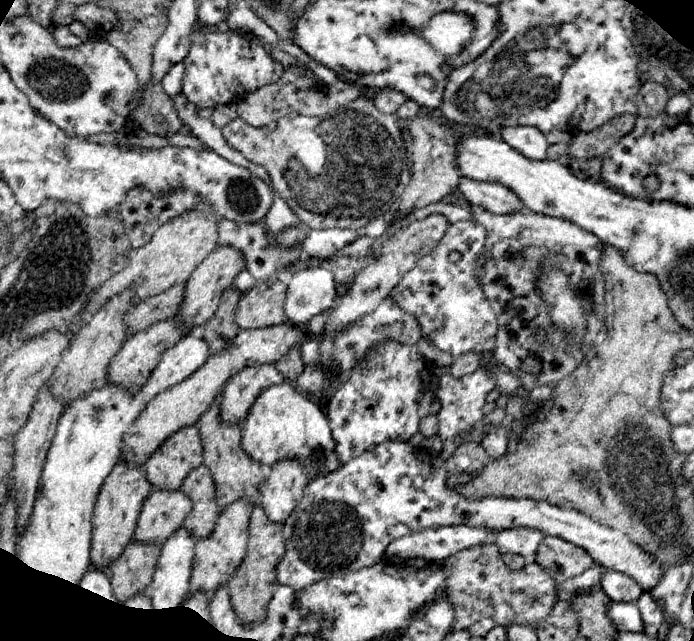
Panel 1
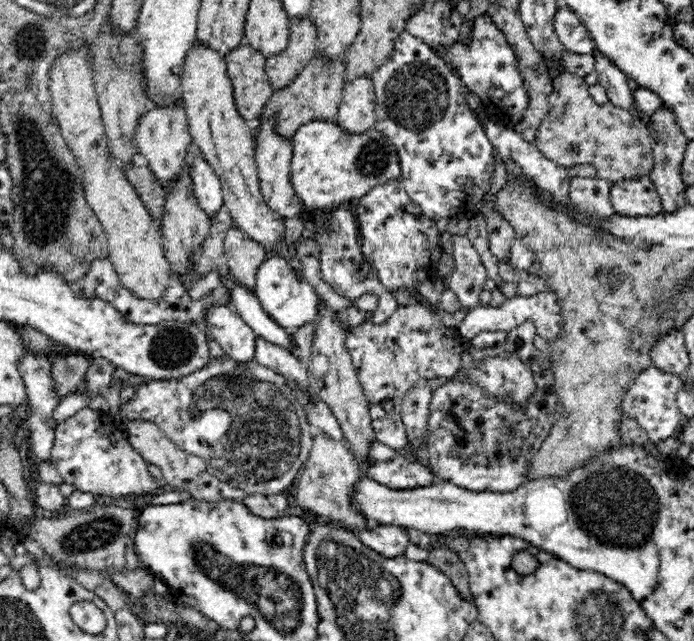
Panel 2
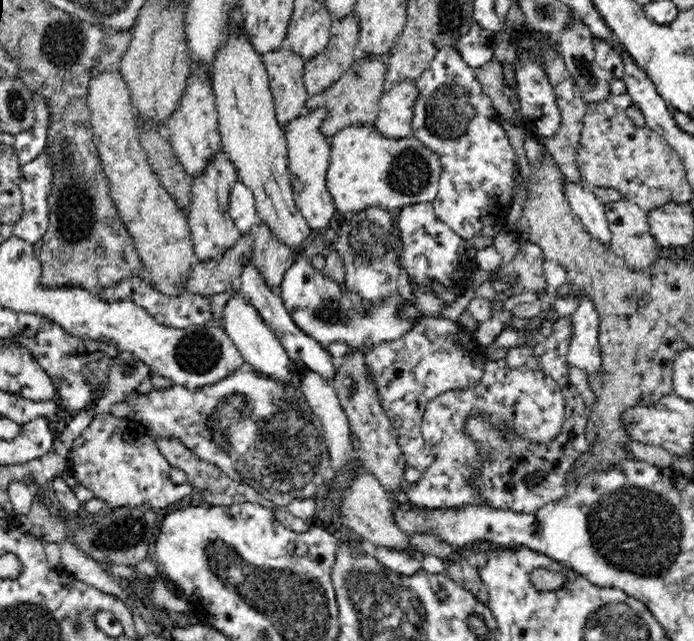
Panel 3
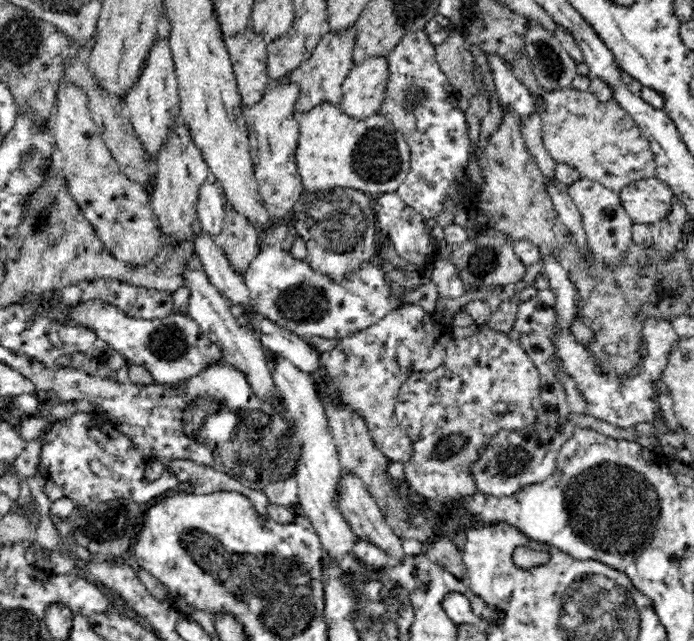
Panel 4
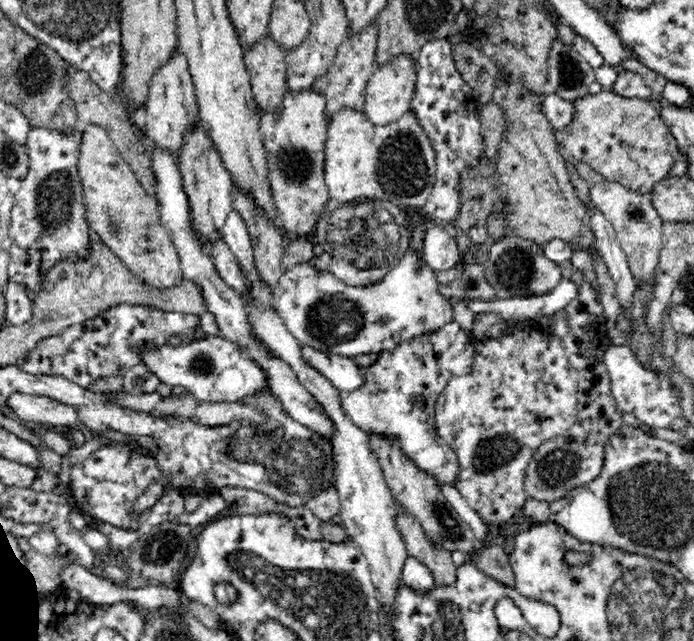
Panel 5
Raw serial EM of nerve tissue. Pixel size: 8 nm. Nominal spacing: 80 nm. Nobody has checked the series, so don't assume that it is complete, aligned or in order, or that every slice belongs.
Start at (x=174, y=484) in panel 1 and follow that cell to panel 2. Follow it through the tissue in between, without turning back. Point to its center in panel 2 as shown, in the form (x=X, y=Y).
(x=247, y=67)

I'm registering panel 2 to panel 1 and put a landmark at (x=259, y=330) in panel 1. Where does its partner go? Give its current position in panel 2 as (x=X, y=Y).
(x=255, y=241)

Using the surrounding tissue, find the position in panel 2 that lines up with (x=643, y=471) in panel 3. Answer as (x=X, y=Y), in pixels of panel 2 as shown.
(x=620, y=448)

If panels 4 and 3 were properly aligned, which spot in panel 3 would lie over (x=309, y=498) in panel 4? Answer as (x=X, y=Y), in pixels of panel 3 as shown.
(x=331, y=510)

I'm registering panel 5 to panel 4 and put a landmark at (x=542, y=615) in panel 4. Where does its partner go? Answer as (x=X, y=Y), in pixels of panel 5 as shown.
(x=593, y=617)

